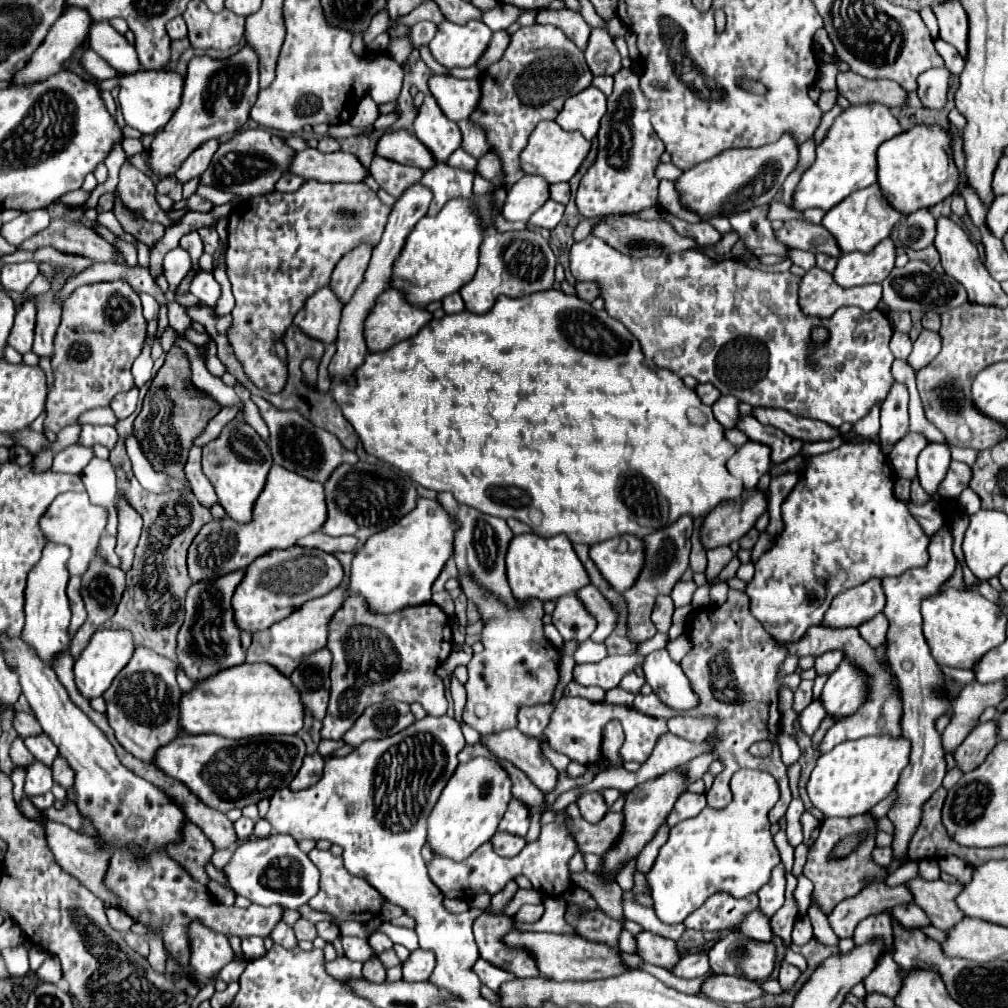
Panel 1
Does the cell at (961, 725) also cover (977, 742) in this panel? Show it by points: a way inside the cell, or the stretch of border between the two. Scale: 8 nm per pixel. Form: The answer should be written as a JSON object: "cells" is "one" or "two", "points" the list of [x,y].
{"cells":"two","points":[[953,755],[955,750],[963,743],[963,740],[970,736],[973,728],[979,723]]}

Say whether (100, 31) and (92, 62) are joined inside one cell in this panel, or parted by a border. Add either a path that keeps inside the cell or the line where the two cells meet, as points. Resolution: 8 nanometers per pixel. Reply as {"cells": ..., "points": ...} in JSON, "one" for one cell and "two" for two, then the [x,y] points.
{"cells":"two","points":[[90,47],[109,66],[112,66],[117,71],[119,78]]}

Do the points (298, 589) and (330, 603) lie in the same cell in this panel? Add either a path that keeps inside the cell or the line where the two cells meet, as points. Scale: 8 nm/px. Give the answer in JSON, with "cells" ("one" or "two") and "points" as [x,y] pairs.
{"cells":"two","points":[[252,633],[267,630],[267,628],[276,624],[279,620],[290,616],[297,608],[303,606],[305,602],[313,598],[320,598],[344,583]]}

